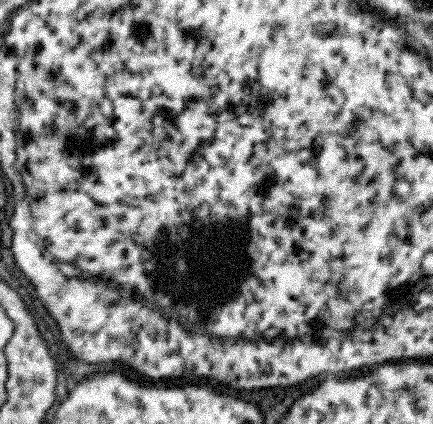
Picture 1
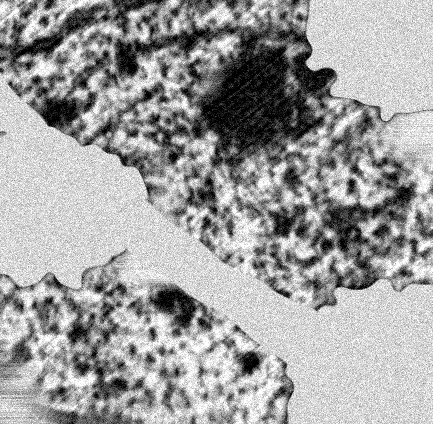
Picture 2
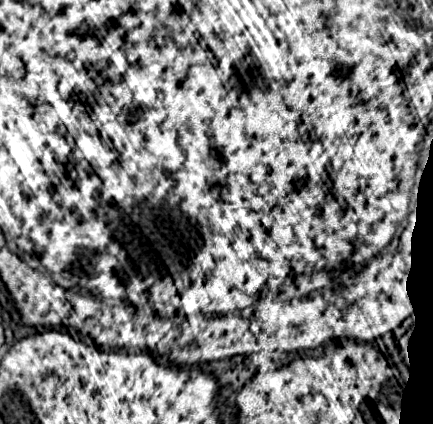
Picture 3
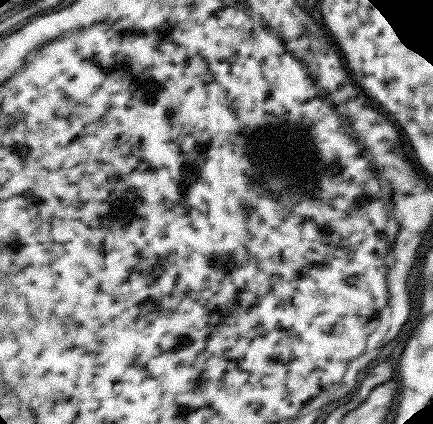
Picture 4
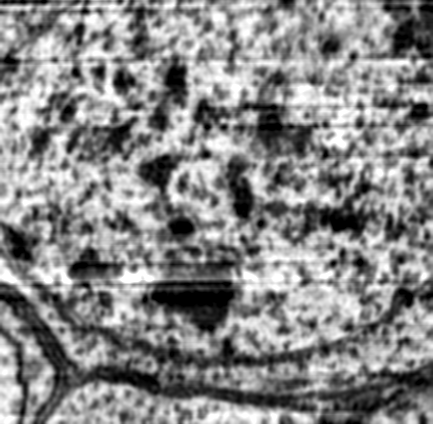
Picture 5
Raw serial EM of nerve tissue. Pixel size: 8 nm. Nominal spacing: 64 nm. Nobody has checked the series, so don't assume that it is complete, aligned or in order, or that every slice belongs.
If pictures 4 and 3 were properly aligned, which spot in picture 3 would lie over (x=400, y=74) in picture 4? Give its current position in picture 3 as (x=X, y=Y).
(x=122, y=391)

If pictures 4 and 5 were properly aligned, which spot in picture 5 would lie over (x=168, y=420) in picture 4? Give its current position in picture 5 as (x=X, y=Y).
(x=70, y=23)

